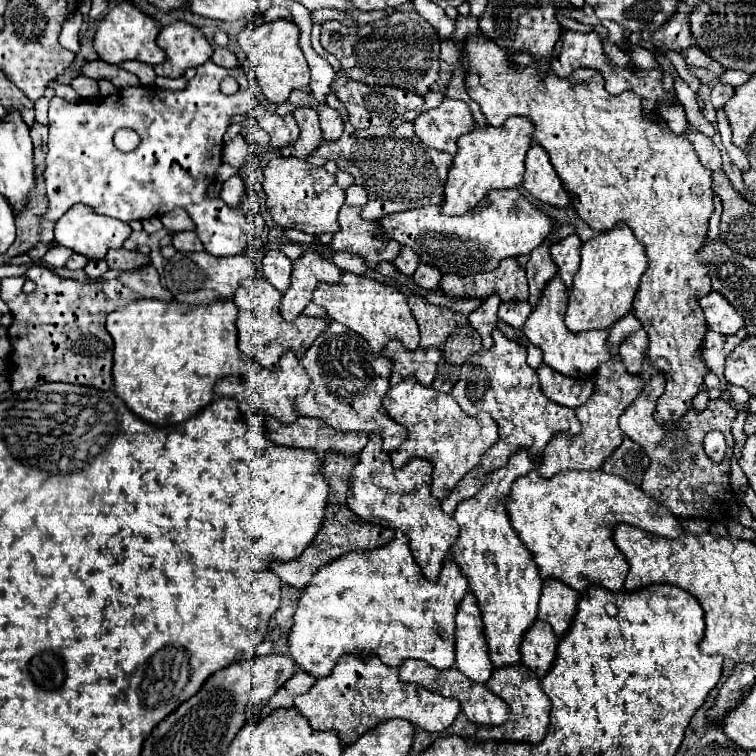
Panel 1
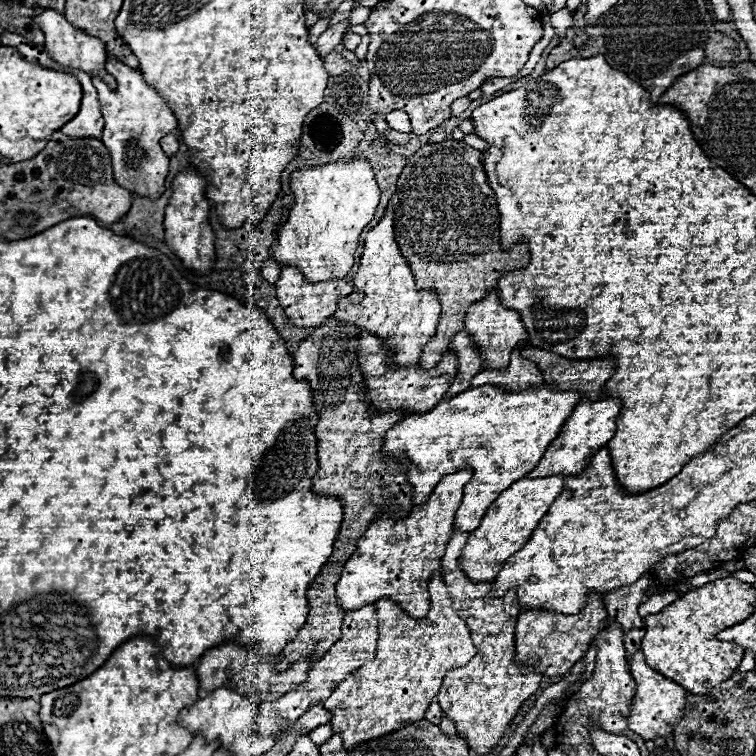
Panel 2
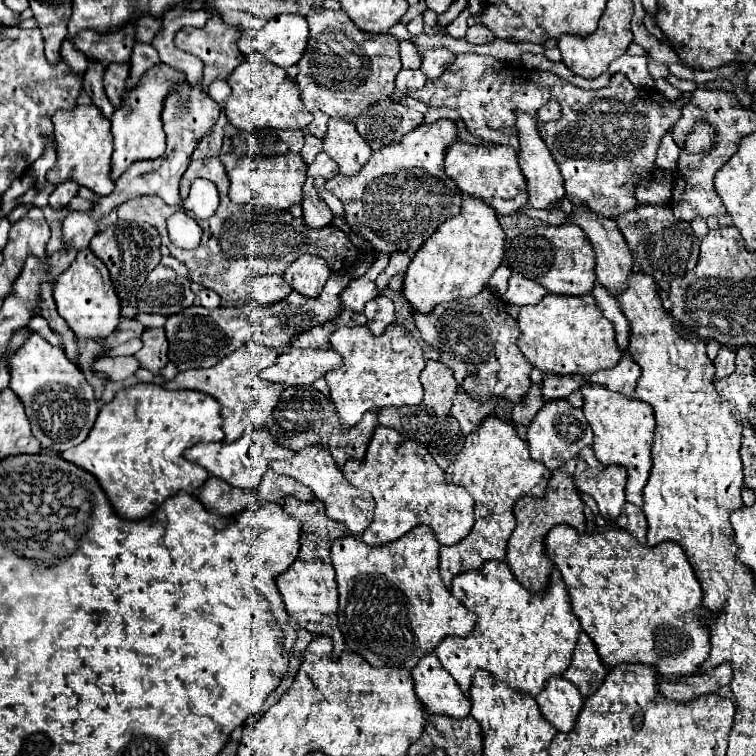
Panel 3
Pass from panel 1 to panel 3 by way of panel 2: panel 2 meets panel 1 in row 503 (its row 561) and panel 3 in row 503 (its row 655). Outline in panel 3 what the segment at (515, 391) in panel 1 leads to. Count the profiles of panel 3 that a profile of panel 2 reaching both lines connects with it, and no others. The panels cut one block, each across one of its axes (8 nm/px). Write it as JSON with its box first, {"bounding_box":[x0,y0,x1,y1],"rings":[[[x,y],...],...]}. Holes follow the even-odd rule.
{"bounding_box":[440,416,550,588],"rings":[[[488,416],[476,430],[472,430],[472,434],[466,436],[464,448],[446,468],[446,482],[462,484],[472,492],[476,500],[476,522],[462,542],[454,546],[440,546],[440,578],[446,588],[450,588],[454,574],[480,568],[486,560],[506,558],[506,542],[516,528],[514,502],[526,494],[542,496],[548,480],[550,472],[542,462],[530,458],[528,442],[518,436],[512,422],[504,422],[498,416]]]}

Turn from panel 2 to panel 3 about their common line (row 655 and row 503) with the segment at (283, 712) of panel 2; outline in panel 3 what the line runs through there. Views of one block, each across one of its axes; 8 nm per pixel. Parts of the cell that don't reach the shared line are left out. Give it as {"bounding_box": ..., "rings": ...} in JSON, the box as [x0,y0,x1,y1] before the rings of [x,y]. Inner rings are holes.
{"bounding_box":[270,444,374,536],"rings":[[[312,444],[312,446],[306,446],[304,450],[294,452],[290,458],[272,460],[270,468],[274,472],[292,476],[294,480],[298,480],[298,482],[306,484],[308,488],[312,488],[314,496],[326,504],[326,514],[332,520],[346,524],[346,528],[350,530],[350,534],[360,536],[370,526],[372,516],[374,516],[374,498],[368,492],[364,492],[364,490],[356,490],[356,486],[352,486],[346,480],[346,476],[342,474],[340,466],[332,460],[332,456],[328,454],[328,450],[324,450],[322,446],[314,446]]]}

